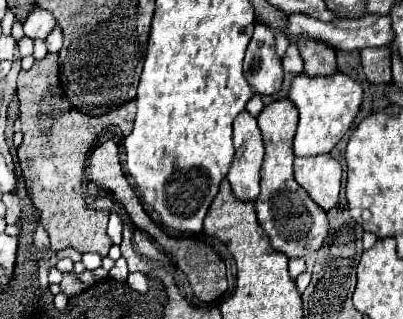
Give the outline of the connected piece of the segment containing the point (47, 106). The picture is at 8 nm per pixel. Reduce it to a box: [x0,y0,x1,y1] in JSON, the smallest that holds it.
[18,53,136,257]

